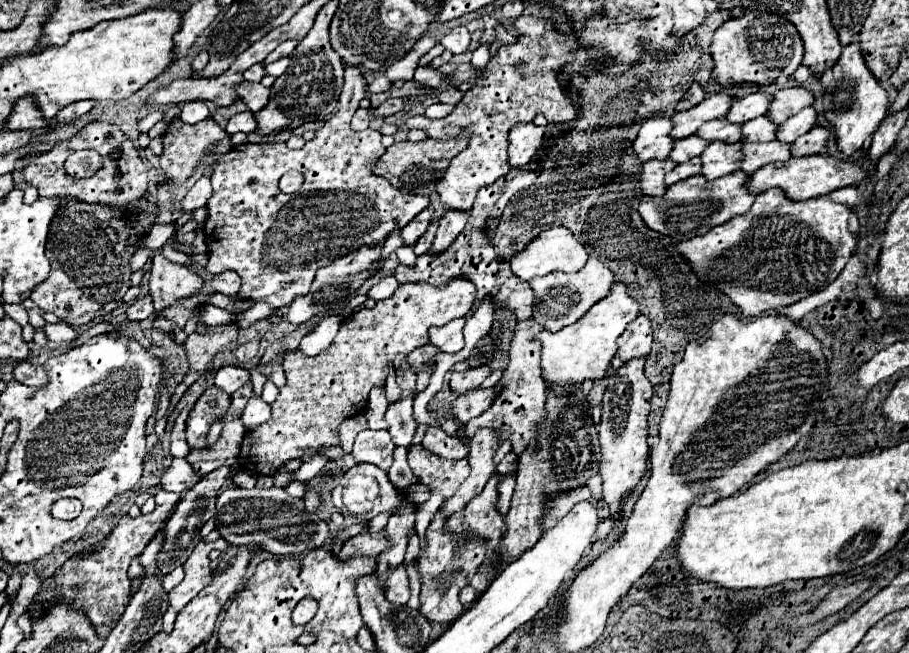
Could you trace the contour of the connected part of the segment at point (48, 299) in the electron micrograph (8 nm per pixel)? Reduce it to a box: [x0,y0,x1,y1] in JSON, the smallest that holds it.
[31,193,159,327]

